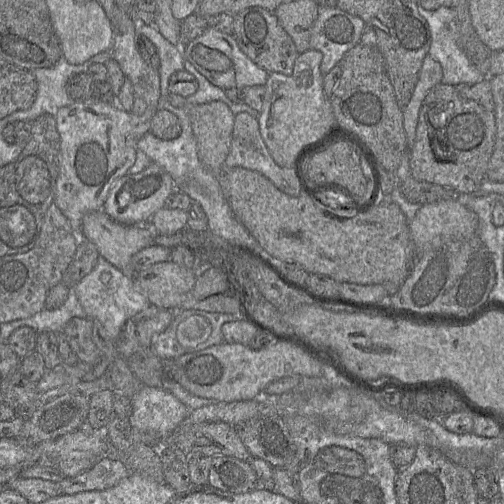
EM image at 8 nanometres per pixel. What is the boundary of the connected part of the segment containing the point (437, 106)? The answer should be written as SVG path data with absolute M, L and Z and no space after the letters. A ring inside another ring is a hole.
M486 77L476 84L439 83L430 89L420 108L415 143L410 149L410 171L413 178L452 189L458 194L477 192L486 174L496 142L490 79Z

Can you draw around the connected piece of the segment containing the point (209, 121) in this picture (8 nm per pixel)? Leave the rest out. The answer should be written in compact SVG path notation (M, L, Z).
M169 93L168 100L176 108L183 108L191 122L192 131L197 142L198 156L202 164L213 173L224 171L224 162L229 154L235 115L221 101L211 101L206 104L191 105L186 99L175 93Z

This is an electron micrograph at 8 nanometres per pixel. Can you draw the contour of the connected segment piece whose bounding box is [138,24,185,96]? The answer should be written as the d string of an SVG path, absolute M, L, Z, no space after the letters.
M138 24L138 34L147 37L155 46L160 66L160 96L167 96L169 79L176 71L184 70L185 58L181 45L173 45L165 39L153 24Z

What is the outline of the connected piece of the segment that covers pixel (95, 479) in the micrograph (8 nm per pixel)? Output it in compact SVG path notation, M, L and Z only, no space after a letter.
M102 456L92 468L59 482L60 495L109 489L129 475L130 471L119 459Z

